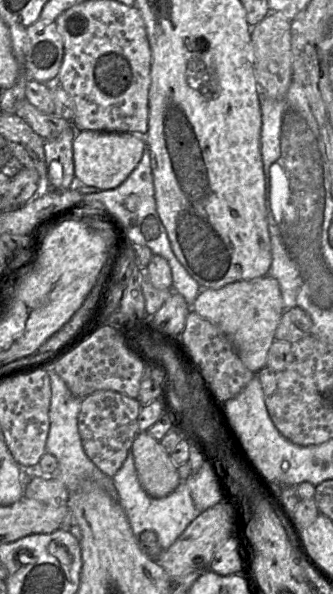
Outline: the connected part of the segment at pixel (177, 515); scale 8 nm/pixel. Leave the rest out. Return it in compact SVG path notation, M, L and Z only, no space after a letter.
M131 451L112 479L115 498L123 508L134 535L138 537L145 530L154 531L163 550L168 549L200 514L185 481L181 481L177 488L165 497L153 498L149 496L139 482Z

